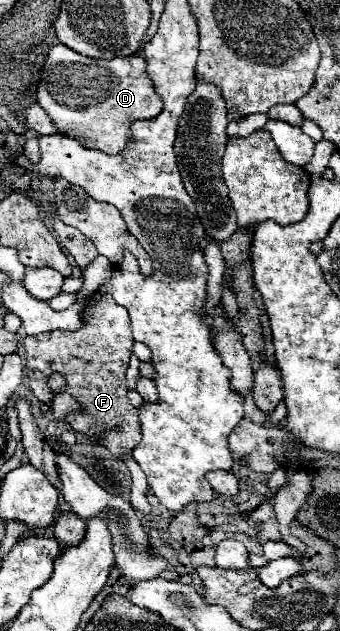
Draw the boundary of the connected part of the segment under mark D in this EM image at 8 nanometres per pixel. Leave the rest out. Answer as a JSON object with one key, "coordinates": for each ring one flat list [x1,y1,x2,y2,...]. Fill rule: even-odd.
{"coordinates":[[53,45,45,57,43,73,41,73,41,83,39,89,35,91,37,103,47,111,51,121,57,125,59,133,77,139,83,147,87,149,99,149,105,153,121,153,125,143,129,141,129,125,135,119,153,119,161,113,163,103,159,101,151,79,147,77,145,71,145,59,139,55,129,55,129,57,115,57,111,61,101,61,101,59,87,59,65,45]]}

